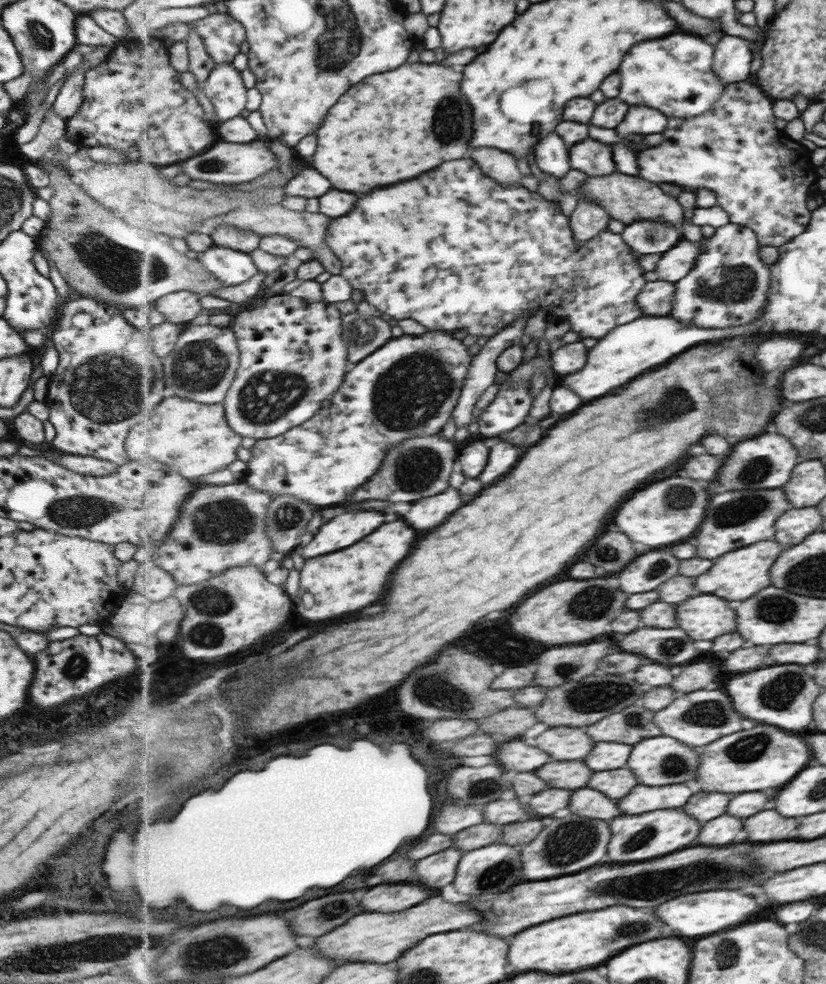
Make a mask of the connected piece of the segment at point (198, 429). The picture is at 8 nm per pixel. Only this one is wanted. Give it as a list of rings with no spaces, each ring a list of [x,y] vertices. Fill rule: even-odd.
[[[173,395],[173,398],[167,396],[167,400],[157,406],[153,422],[143,418],[143,422],[130,427],[124,447],[129,460],[139,456],[155,456],[159,462],[177,468],[185,478],[193,479],[225,470],[237,460],[237,450],[241,444],[243,437],[230,427],[224,404],[201,404]]]

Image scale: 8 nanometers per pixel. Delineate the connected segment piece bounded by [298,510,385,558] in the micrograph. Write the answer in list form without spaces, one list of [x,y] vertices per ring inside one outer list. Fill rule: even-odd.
[[[373,510],[347,512],[343,516],[333,518],[329,524],[325,524],[315,536],[315,540],[298,551],[300,554],[303,552],[305,558],[331,554],[357,544],[361,538],[373,534],[383,524],[385,524],[383,512],[373,512]]]

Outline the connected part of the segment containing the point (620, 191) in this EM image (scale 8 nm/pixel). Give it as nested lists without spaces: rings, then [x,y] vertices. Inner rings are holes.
[[[611,174],[611,176],[601,176],[601,178],[590,177],[583,182],[581,191],[576,195],[579,199],[593,199],[598,202],[604,209],[607,208],[606,211],[609,211],[612,219],[619,220],[625,225],[633,224],[637,220],[663,220],[663,222],[671,222],[673,226],[683,230],[685,210],[679,204],[679,200],[665,194],[653,182],[647,182],[637,176]]]

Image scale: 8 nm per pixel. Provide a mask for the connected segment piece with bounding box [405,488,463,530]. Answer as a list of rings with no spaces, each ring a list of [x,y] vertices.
[[[449,488],[445,490],[445,494],[417,500],[405,518],[413,528],[431,530],[441,526],[461,506],[463,506],[461,492],[457,488]]]

